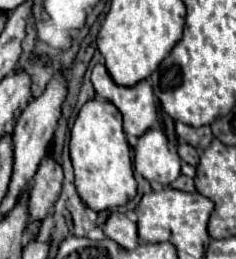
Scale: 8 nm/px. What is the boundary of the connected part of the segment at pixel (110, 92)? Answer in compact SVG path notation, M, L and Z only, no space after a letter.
M96 64L92 70L92 84L98 96L110 100L124 116L124 132L128 136L140 136L156 122L156 102L152 86L140 80L134 86L120 86L112 80L104 64Z

